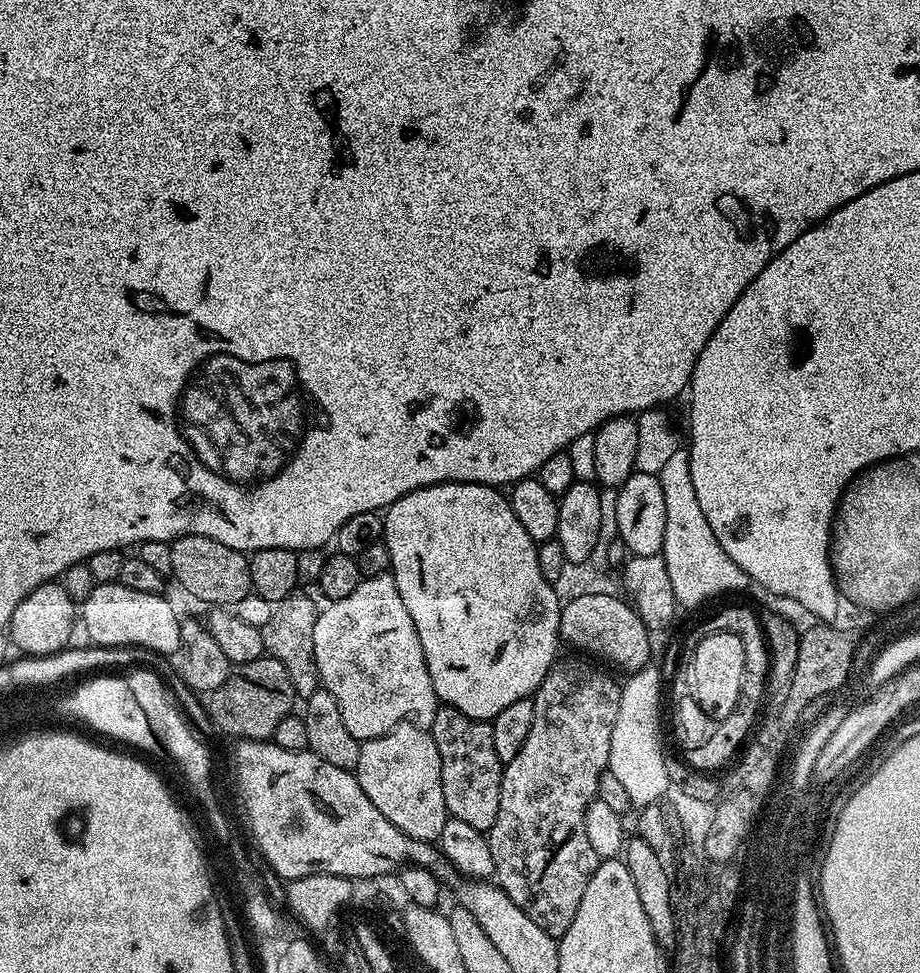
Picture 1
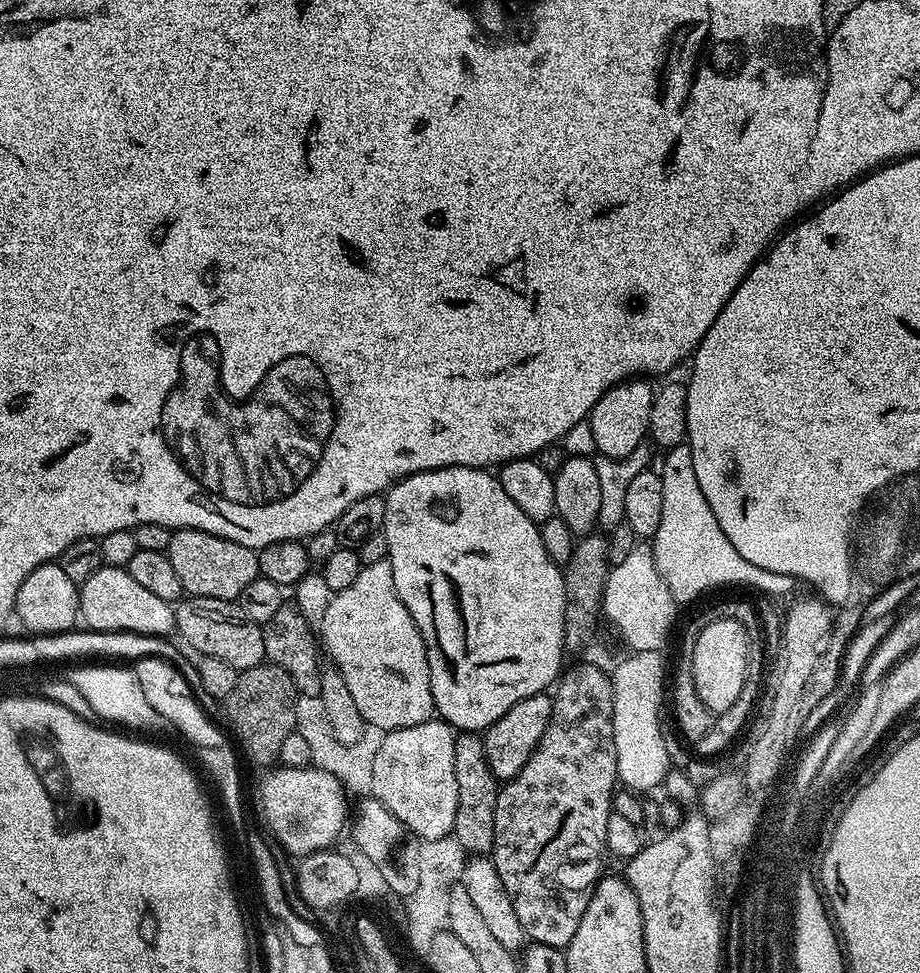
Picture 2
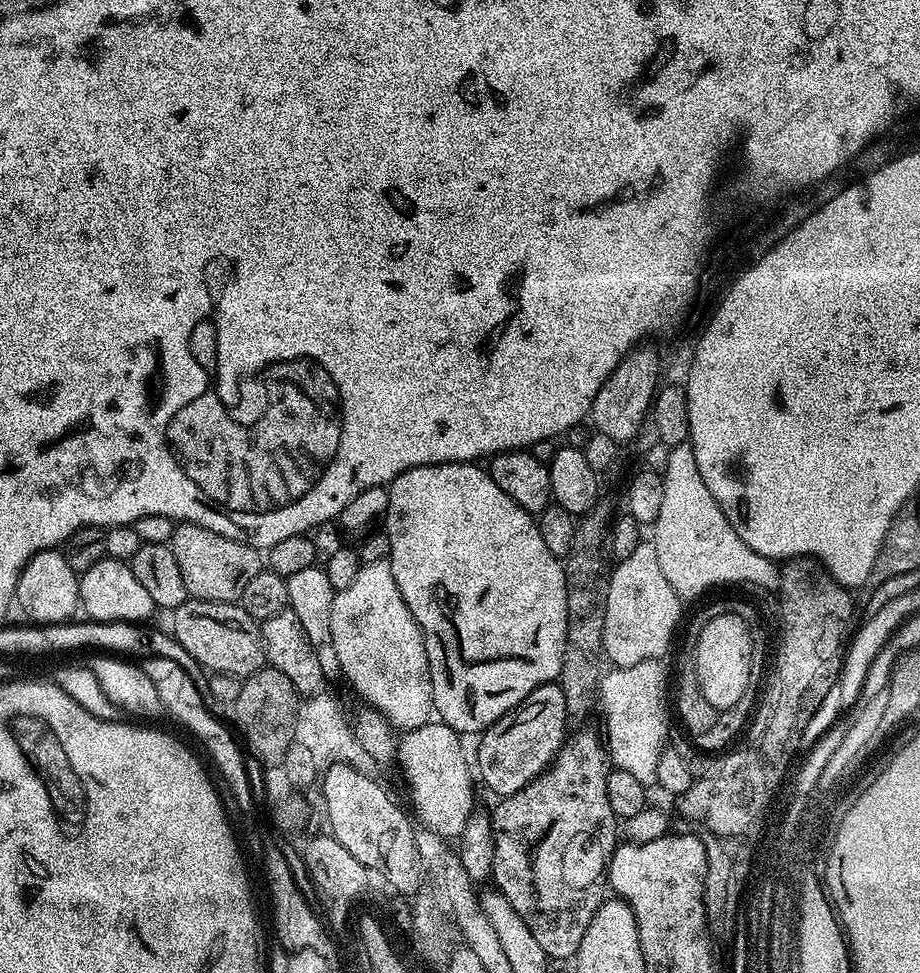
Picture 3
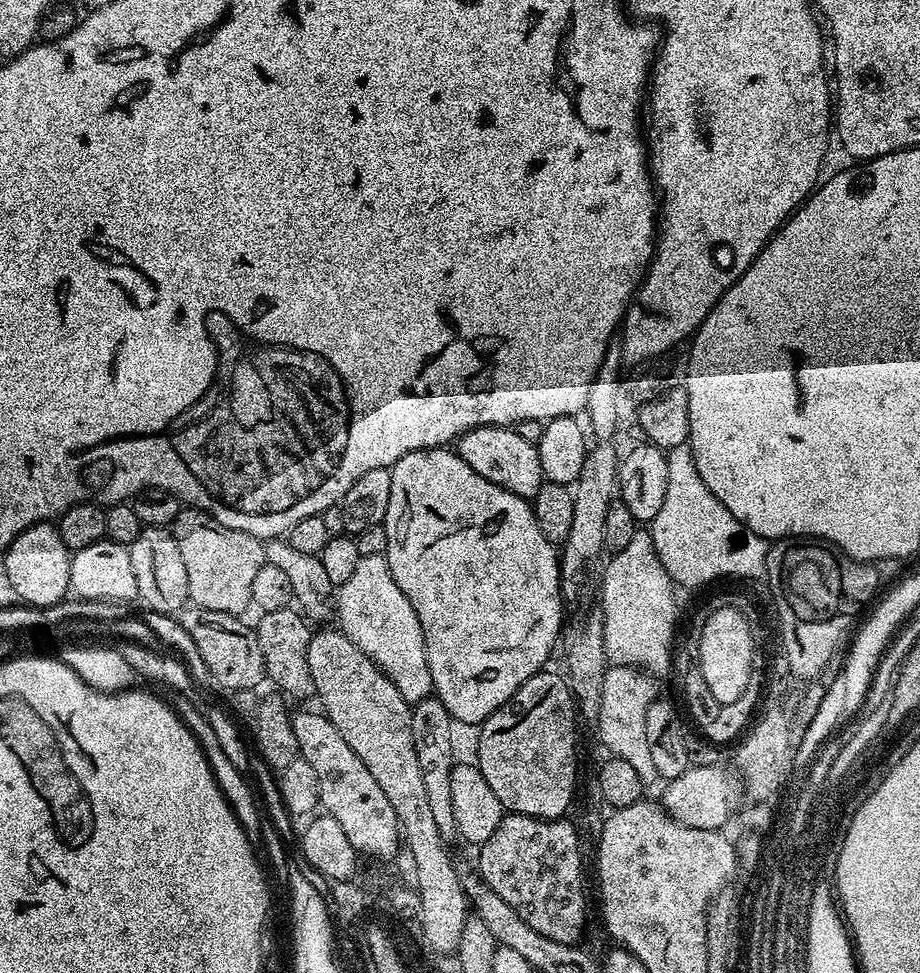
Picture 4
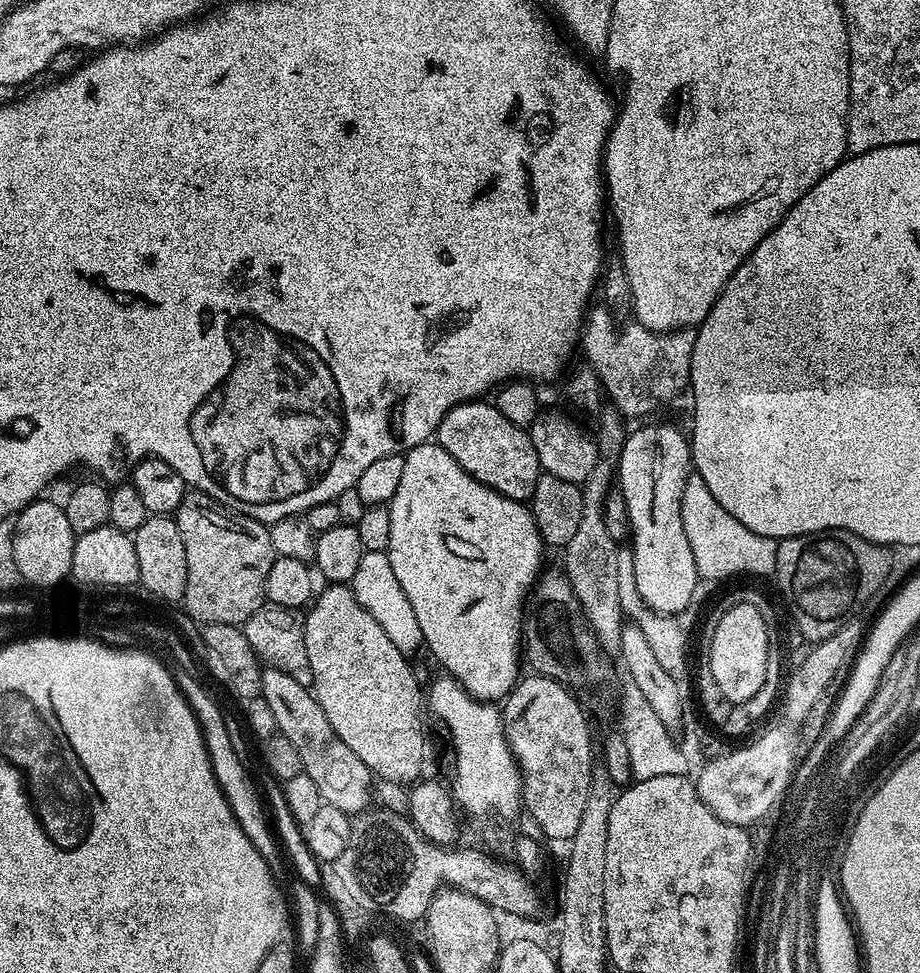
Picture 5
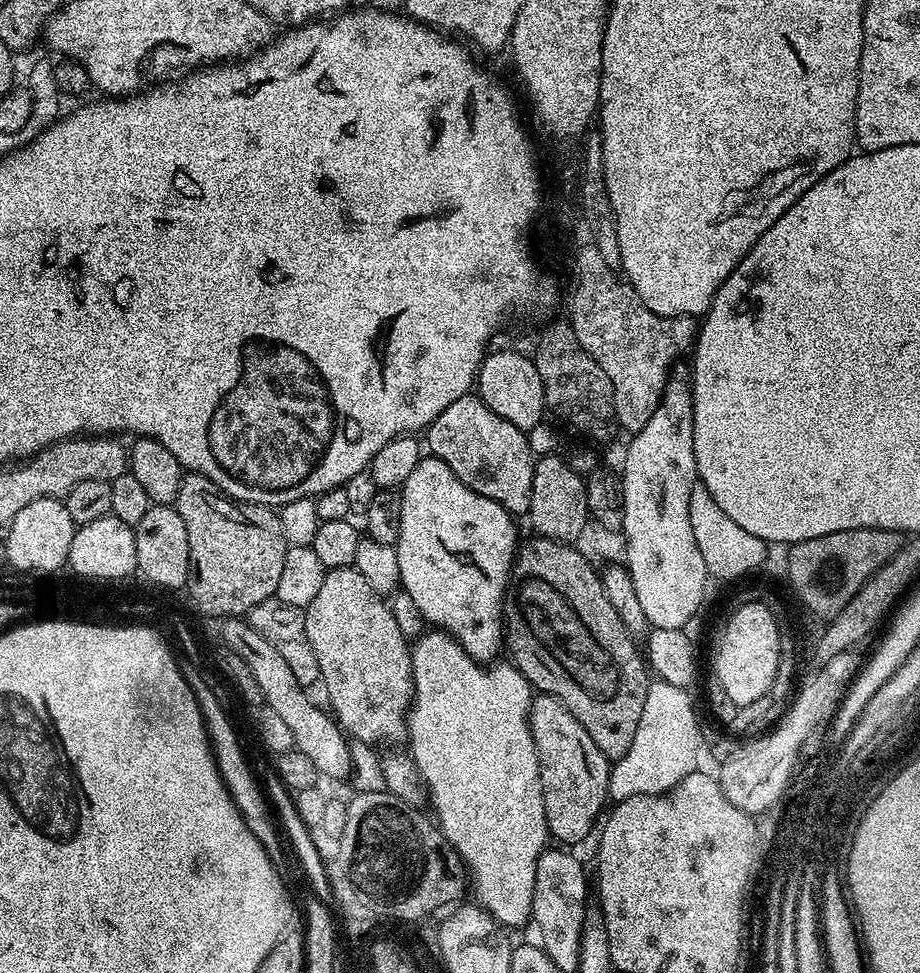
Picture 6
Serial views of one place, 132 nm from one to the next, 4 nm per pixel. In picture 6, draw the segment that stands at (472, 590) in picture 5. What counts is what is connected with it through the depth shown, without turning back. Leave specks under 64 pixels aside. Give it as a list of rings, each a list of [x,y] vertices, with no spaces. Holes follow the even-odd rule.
[[[431,454],[425,455],[418,462],[418,466],[414,466],[414,470],[410,473],[410,478],[406,478],[404,487],[399,489],[400,509],[402,510],[402,526],[400,533],[394,545],[398,554],[398,570],[400,571],[400,588],[402,592],[412,599],[412,604],[432,623],[433,629],[441,632],[447,632],[452,639],[457,640],[462,646],[462,650],[466,650],[466,654],[471,656],[477,662],[492,662],[484,660],[492,660],[496,656],[496,651],[501,651],[504,635],[504,594],[508,591],[508,581],[512,575],[512,565],[516,559],[518,551],[518,539],[516,540],[516,524],[511,512],[506,511],[498,502],[494,502],[490,498],[486,498],[482,494],[478,494],[474,490],[470,490],[470,486],[466,486],[454,474],[454,470],[450,470],[450,466],[446,466],[446,462],[442,462],[438,457]]]

